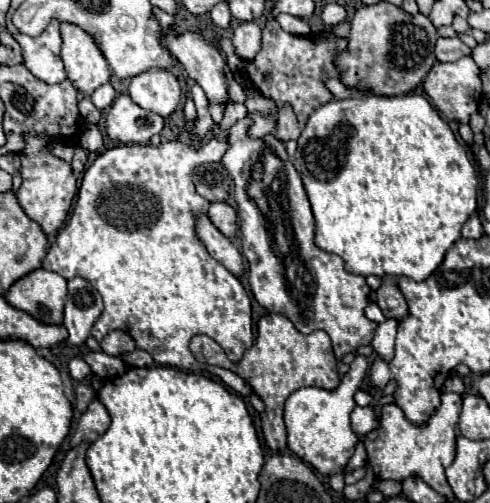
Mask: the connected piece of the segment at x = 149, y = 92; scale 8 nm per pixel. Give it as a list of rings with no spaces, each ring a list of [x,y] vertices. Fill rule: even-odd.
[[[154,68],[132,78],[128,96],[140,108],[166,118],[180,102],[180,84],[172,72],[160,72]]]

